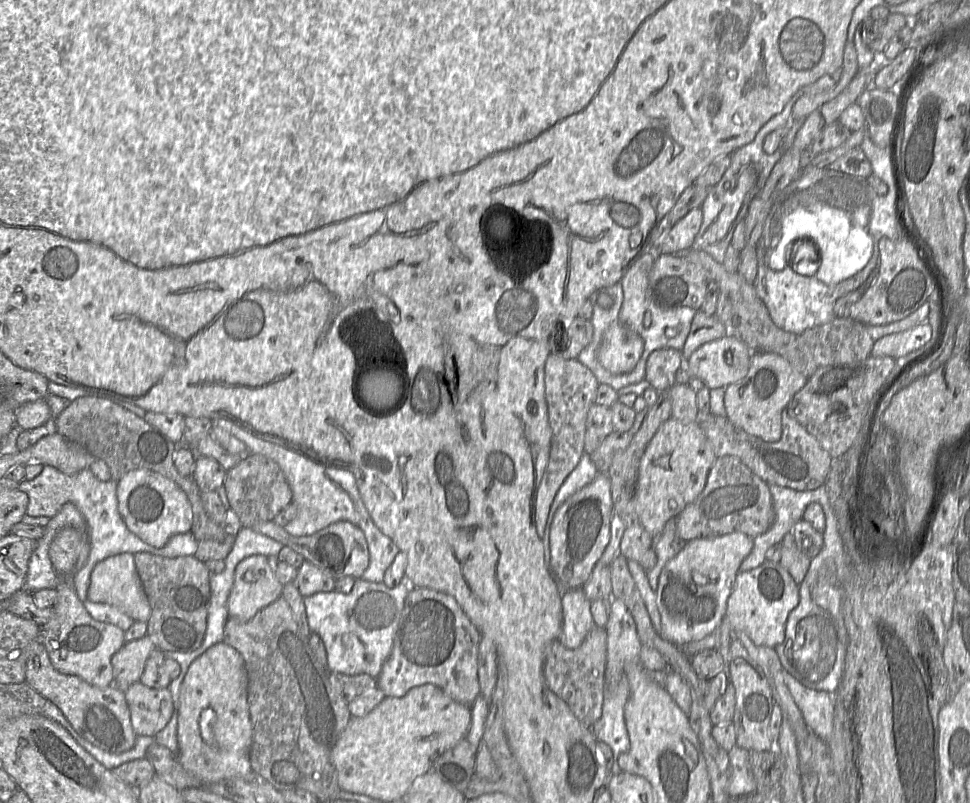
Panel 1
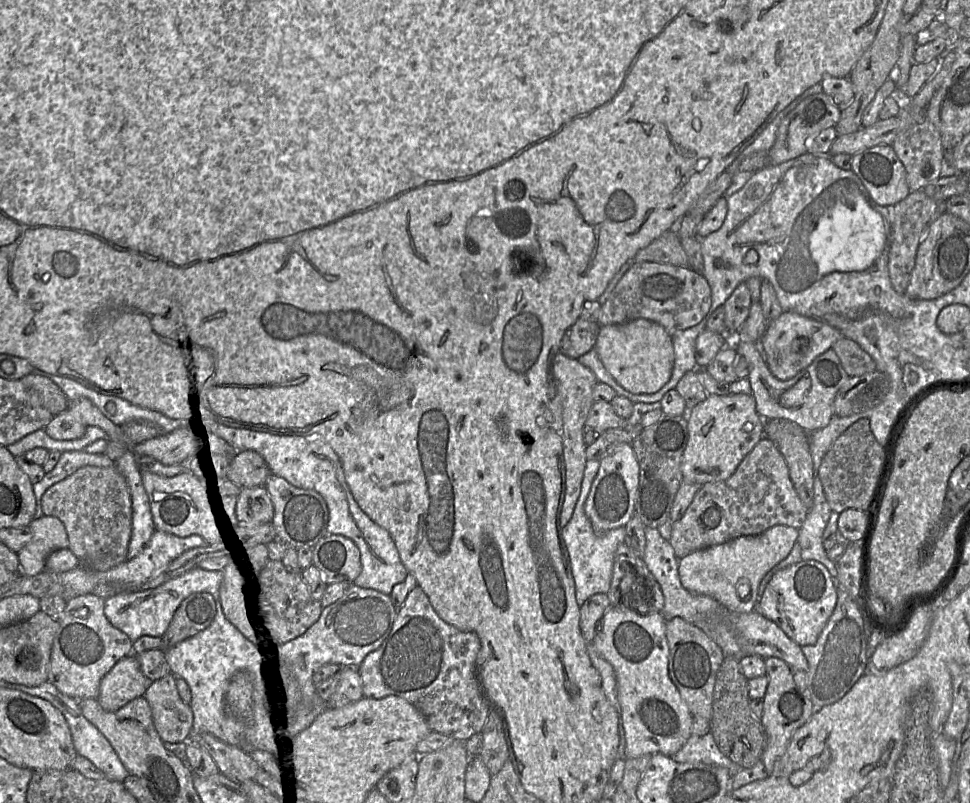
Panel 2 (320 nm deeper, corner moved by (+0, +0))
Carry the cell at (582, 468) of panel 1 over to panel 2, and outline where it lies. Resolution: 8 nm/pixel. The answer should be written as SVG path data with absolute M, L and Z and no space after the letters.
M598 460L586 461L580 495L572 517L569 522L560 529L560 536L568 554L570 568L575 583L576 602L579 606L594 594L607 594L610 588L615 554L619 545L624 543L625 539L624 527L617 527L605 533L598 534L594 531L591 522L585 515L584 504L590 492L593 480L598 473L599 466L600 462Z

